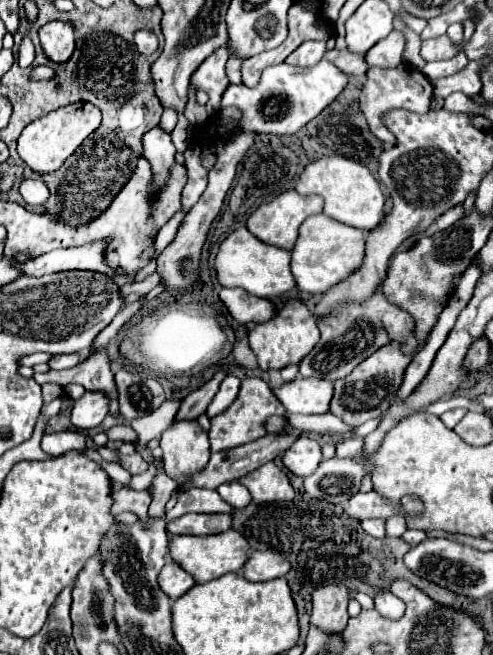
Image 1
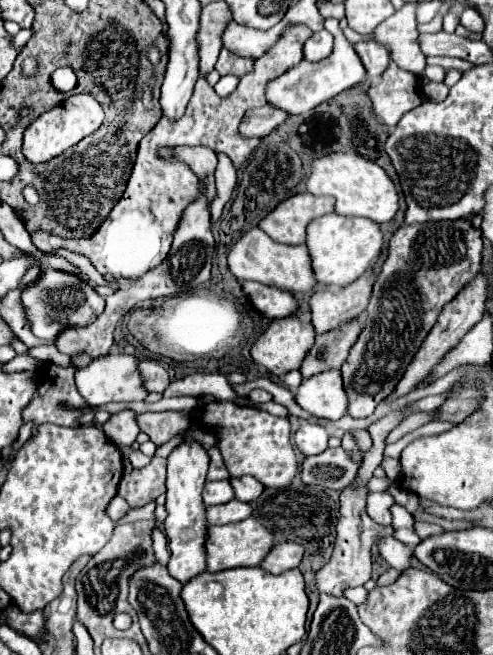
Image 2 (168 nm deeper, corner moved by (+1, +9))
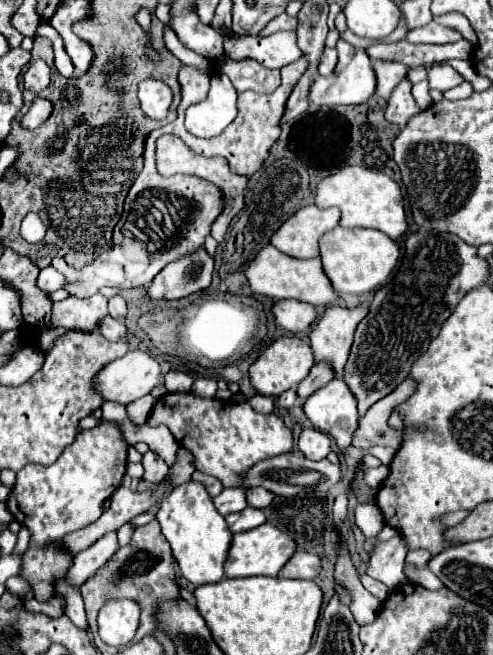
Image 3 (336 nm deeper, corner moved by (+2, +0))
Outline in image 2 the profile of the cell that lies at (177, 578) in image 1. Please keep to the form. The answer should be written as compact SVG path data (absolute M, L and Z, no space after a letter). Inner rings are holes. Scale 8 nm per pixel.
M197 440L181 442L167 458L167 502L165 502L165 508L167 508L169 516L165 520L165 530L167 530L167 538L169 538L169 550L171 550L167 570L181 584L185 584L187 580L205 572L205 568L207 568L205 550L203 550L207 526L205 526L205 504L201 500L207 468L209 468L209 454L203 448L203 444Z

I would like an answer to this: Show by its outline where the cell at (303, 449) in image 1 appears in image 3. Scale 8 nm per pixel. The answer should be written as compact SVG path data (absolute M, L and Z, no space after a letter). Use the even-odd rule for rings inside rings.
M304 429L304 431L300 433L300 437L298 437L298 449L300 449L308 459L314 459L314 461L324 459L324 457L326 457L326 455L324 455L324 453L326 453L324 449L328 449L328 453L332 451L330 445L332 445L330 437L328 437L326 433L318 431L318 429Z

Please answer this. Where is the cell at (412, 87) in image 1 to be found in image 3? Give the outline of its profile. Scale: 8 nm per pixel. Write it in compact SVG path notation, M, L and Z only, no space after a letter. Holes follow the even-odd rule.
M404 79L394 93L388 99L388 107L386 107L386 119L390 123L396 123L400 127L404 127L408 123L410 117L414 117L416 113L420 113L422 109L416 105L414 97L412 97L412 83L408 79Z

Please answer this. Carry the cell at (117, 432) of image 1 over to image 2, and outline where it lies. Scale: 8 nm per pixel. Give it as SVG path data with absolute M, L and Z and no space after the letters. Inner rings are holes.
M145 412L137 414L137 424L141 432L149 434L155 446L161 446L181 430L189 428L191 418L187 412Z

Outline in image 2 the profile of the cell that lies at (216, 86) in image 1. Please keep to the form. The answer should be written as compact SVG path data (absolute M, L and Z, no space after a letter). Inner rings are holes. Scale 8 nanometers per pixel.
M227 48L221 50L221 54L219 54L219 58L217 58L217 64L215 64L215 70L217 70L221 76L225 76L225 74L243 76L245 72L249 72L249 68L253 68L253 60L235 56L235 54L231 54Z

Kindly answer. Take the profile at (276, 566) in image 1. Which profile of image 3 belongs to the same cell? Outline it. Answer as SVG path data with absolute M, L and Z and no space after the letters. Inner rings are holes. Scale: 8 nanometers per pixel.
M298 551L296 557L280 571L280 577L286 579L316 579L318 573L322 571L322 561L314 553Z

